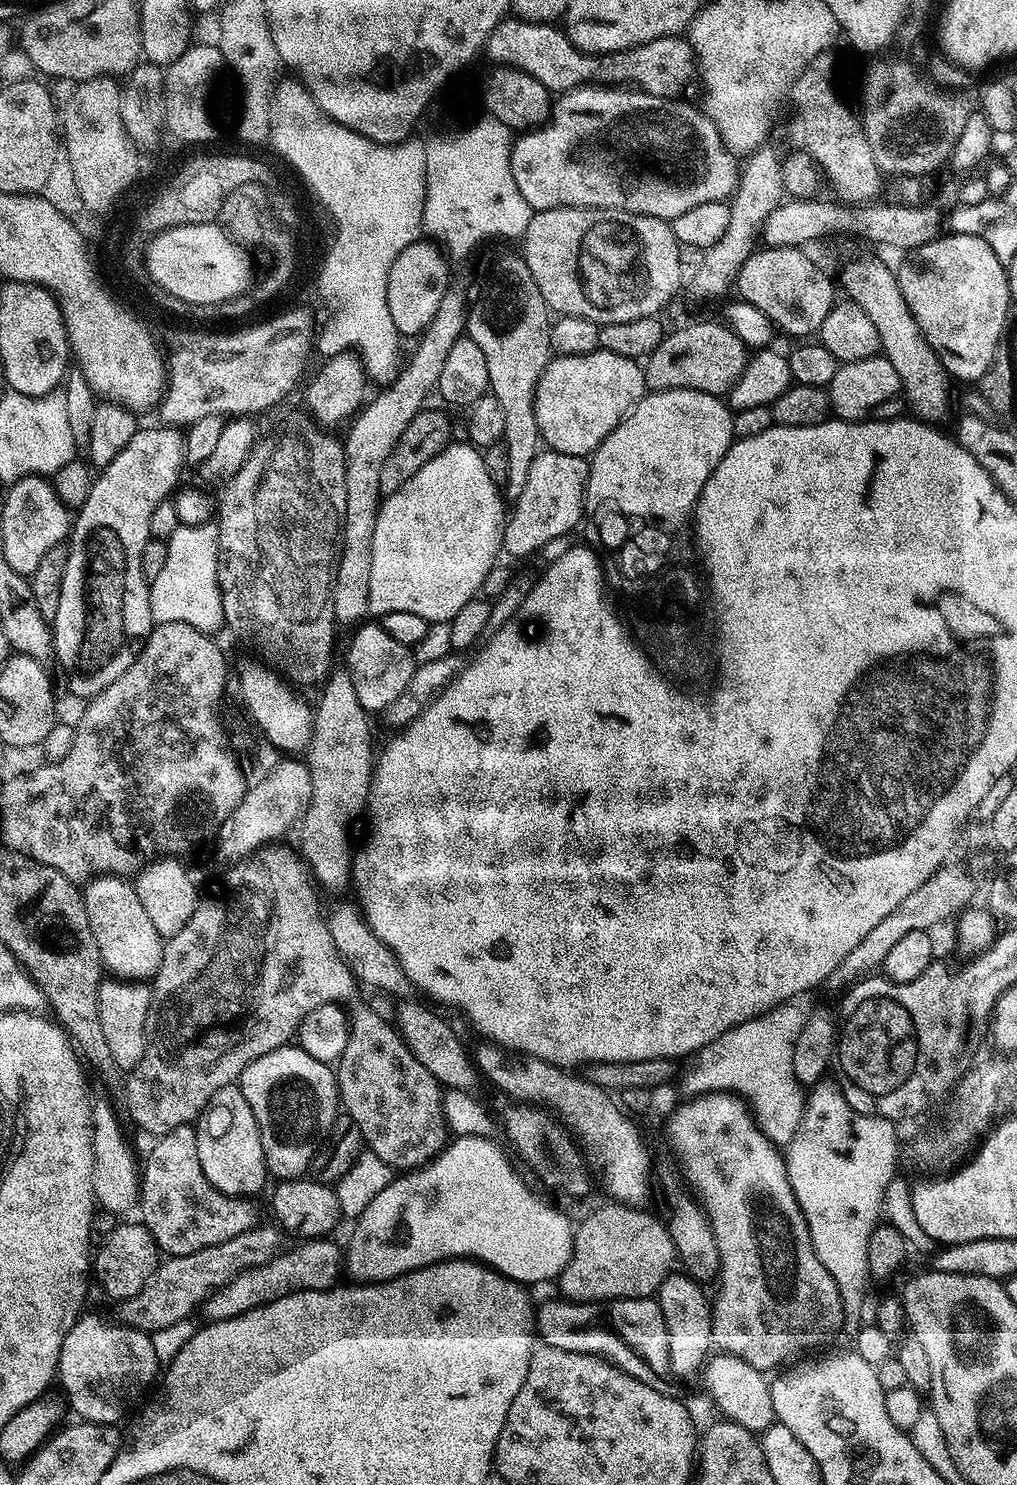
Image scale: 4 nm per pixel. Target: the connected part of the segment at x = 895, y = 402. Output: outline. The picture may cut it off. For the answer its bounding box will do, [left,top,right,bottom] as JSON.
[826,354,906,420]

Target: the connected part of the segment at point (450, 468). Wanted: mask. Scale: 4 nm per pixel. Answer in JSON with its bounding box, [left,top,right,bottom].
[369,442,505,622]

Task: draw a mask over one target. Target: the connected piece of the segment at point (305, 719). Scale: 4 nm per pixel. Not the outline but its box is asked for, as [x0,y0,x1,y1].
[238,660,313,754]

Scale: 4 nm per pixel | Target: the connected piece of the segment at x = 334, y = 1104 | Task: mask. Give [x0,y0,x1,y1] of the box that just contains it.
[238,1046,341,1181]

